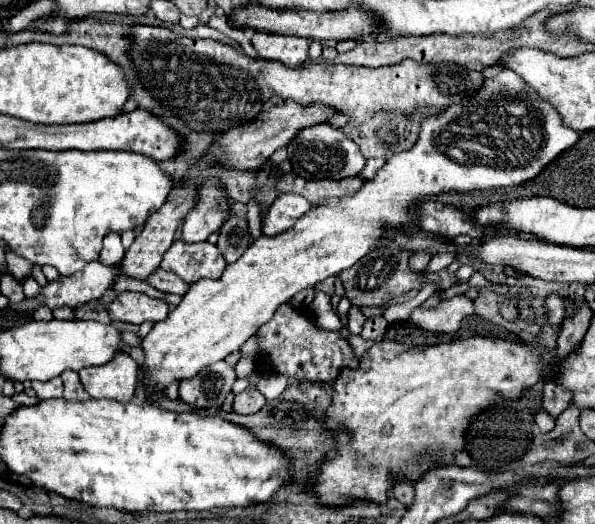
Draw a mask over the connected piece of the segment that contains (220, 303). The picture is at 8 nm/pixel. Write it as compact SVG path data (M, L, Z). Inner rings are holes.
M497 69L495 77L487 77L485 85L461 105L451 105L449 109L437 113L423 121L421 137L411 151L397 153L391 157L371 181L365 181L361 191L353 197L321 201L315 205L307 217L297 221L297 225L281 235L261 235L249 249L231 265L225 267L219 279L199 279L183 295L175 311L169 313L167 321L153 325L151 333L143 339L141 347L145 353L145 363L139 373L137 393L157 395L165 391L173 381L193 379L197 371L223 361L229 353L241 349L241 345L257 333L257 329L267 323L281 303L287 303L295 293L315 287L329 275L337 275L353 267L365 253L369 253L385 235L385 229L405 227L407 231L419 231L419 227L407 215L409 207L419 199L437 195L443 191L475 191L475 189L497 189L515 187L533 179L549 161L553 161L561 151L577 143L577 131L565 127L557 111L531 93L529 87L511 69Z

